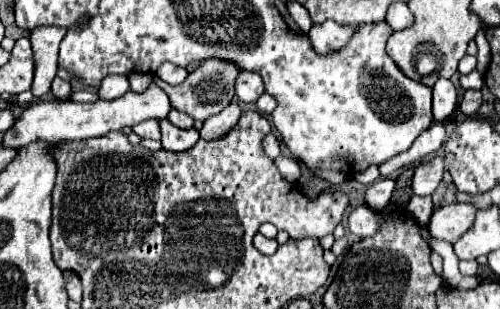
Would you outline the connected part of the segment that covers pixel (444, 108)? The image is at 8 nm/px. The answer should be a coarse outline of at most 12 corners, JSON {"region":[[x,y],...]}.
{"region":[[451,80],[433,86],[433,118],[443,122],[457,108]]}

